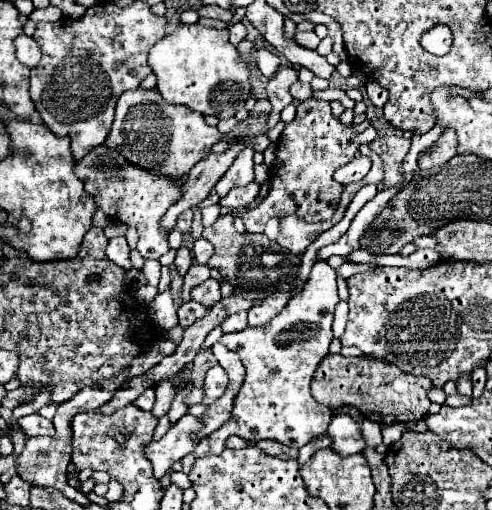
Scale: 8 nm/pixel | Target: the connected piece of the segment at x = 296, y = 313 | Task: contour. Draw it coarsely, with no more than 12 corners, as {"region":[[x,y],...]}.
{"region":[[316,261],[270,323],[220,337],[246,379],[230,435],[300,449],[332,409],[310,381],[328,355],[336,271]]}

